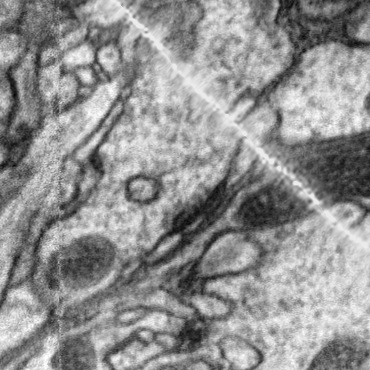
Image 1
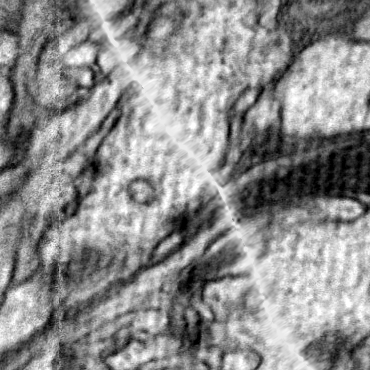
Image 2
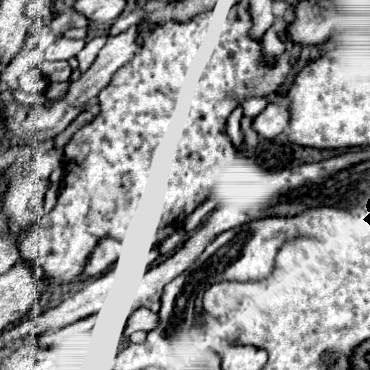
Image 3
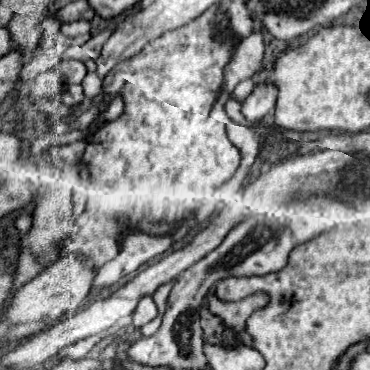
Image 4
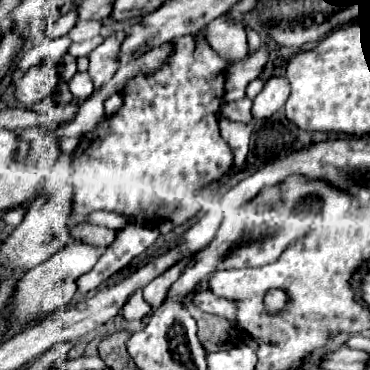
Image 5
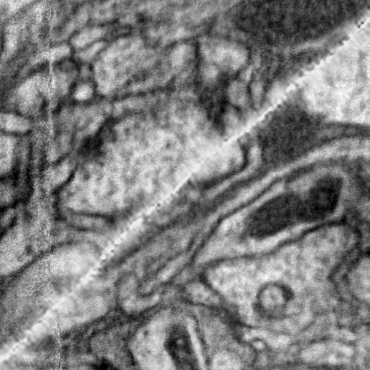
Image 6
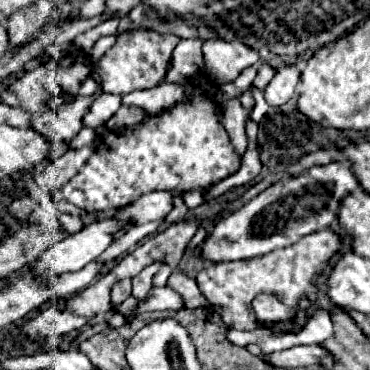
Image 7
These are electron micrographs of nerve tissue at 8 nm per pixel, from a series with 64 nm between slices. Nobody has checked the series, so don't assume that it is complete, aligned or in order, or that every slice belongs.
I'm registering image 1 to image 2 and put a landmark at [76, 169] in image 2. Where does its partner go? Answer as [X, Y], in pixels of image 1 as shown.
[76, 167]

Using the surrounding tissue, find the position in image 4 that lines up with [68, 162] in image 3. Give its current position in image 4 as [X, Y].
[88, 166]

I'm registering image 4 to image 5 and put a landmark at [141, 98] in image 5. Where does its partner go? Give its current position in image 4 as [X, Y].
[150, 102]

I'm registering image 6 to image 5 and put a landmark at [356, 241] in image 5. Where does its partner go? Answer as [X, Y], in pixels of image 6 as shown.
[354, 237]

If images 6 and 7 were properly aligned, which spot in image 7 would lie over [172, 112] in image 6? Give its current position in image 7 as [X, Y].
[177, 107]

